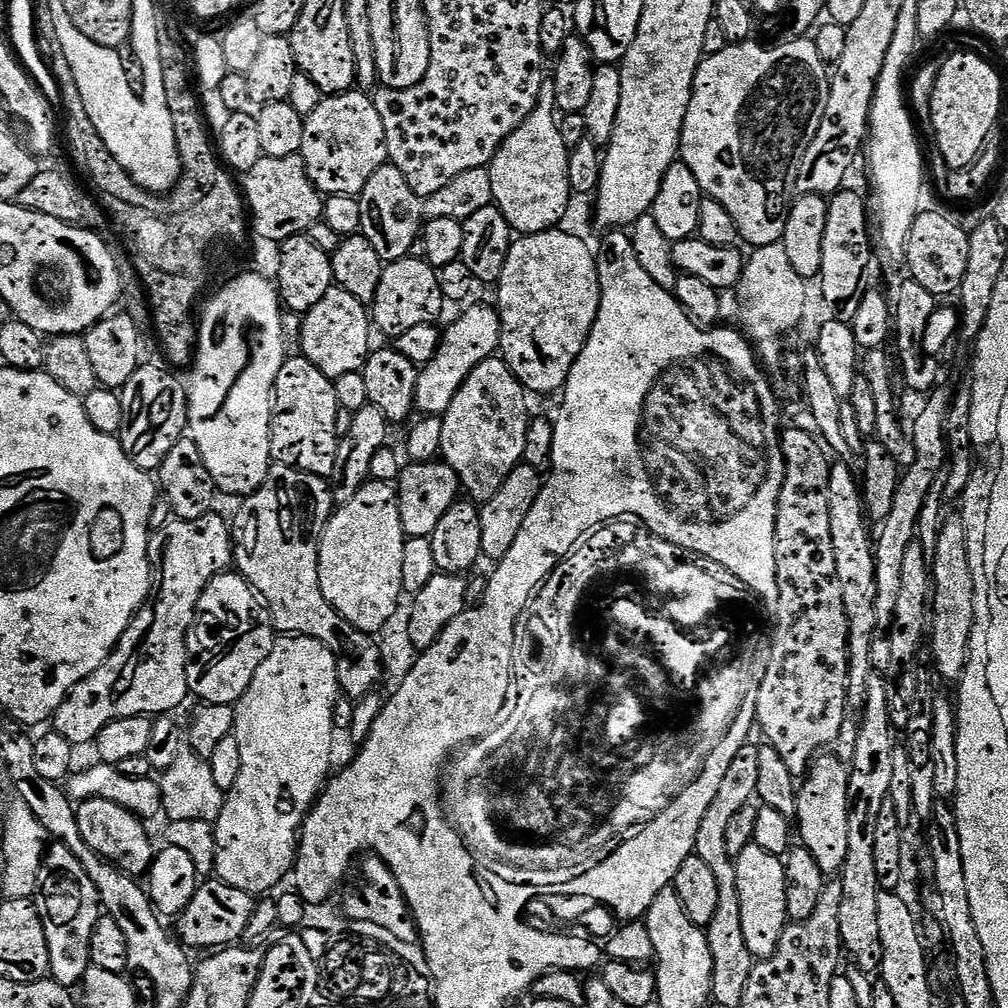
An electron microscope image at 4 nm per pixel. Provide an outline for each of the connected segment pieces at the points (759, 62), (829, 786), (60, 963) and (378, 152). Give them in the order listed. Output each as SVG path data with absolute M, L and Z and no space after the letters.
M797 38L794 40L784 40L776 44L773 48L767 48L764 44L757 42L732 42L721 52L716 52L707 57L701 63L696 75L696 89L692 95L692 105L688 111L688 122L684 125L684 139L682 141L682 164L698 178L698 182L704 190L705 197L719 202L734 218L736 231L741 241L752 244L753 249L765 248L771 244L779 244L785 239L787 234L788 220L794 209L794 201L797 199L796 187L801 187L809 165L814 160L818 141L820 140L820 129L823 120L830 116L830 105L832 103L832 76L829 65L824 56L820 53L817 41L812 38Z
M824 754L817 757L811 770L807 773L805 780L800 788L797 803L796 820L798 823L798 834L803 838L801 840L808 852L818 862L818 866L823 870L826 876L832 876L832 873L839 873L845 865L849 856L849 844L854 835L852 822L852 776L849 767L838 758Z
M57 843L55 847L53 852L51 849L45 855L44 865L40 867L40 921L48 939L51 979L58 984L73 986L83 981L84 973L90 967L90 938L102 915L102 905L94 882L90 882L78 858L62 843Z
M360 90L325 95L318 110L311 112L304 121L302 159L308 168L308 177L320 193L328 196L359 197L364 187L372 181L373 174L389 163L386 130L376 109L375 99L371 95L363 96Z

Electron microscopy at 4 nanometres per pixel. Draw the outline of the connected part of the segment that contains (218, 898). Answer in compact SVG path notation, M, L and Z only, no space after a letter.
M212 878L199 885L189 906L177 917L178 926L174 930L180 942L192 950L227 947L237 943L243 937L254 911L256 911L256 905L255 897Z

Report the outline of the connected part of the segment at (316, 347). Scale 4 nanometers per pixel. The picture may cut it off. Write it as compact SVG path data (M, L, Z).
M333 286L326 298L322 298L314 310L307 312L303 320L299 351L311 364L318 366L318 370L322 370L322 374L326 374L329 380L335 382L342 374L354 374L363 369L373 347L374 324L369 309L358 302L354 294L345 288Z

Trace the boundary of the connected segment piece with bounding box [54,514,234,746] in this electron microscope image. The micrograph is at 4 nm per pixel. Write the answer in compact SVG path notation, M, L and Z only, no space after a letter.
M209 514L202 518L194 518L193 520L178 520L175 518L169 519L170 522L164 528L164 561L158 564L158 587L155 589L154 595L149 599L144 607L136 611L136 616L130 622L130 626L122 634L120 643L108 653L108 660L98 670L94 670L94 674L90 674L78 686L74 686L74 690L70 690L70 694L62 702L62 706L58 706L54 717L54 731L62 734L73 746L80 744L91 745L95 741L96 735L101 732L104 727L110 722L114 722L118 718L130 718L131 716L146 716L149 718L155 717L157 714L172 714L177 710L176 707L183 702L184 699L189 699L190 693L188 690L188 634L192 631L192 625L196 618L196 607L202 598L202 594L215 576L222 572L227 572L234 564L234 532L222 517L217 514Z

